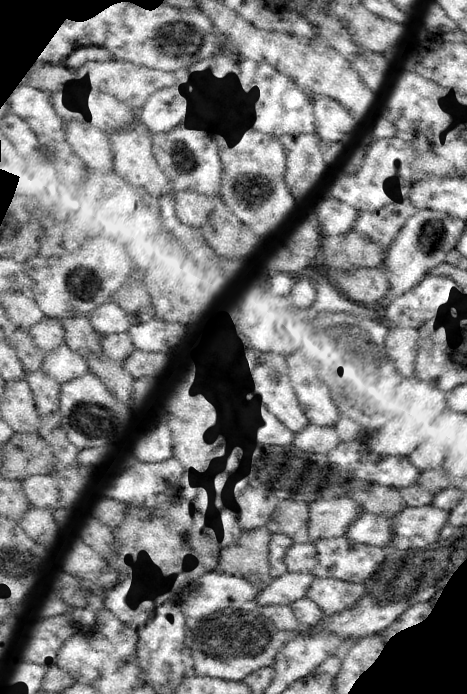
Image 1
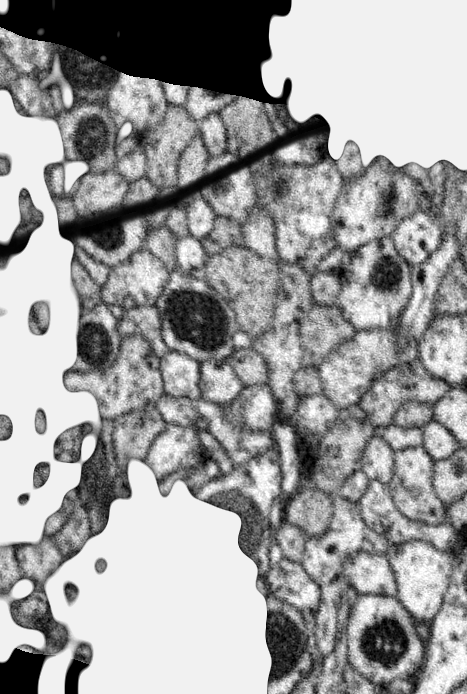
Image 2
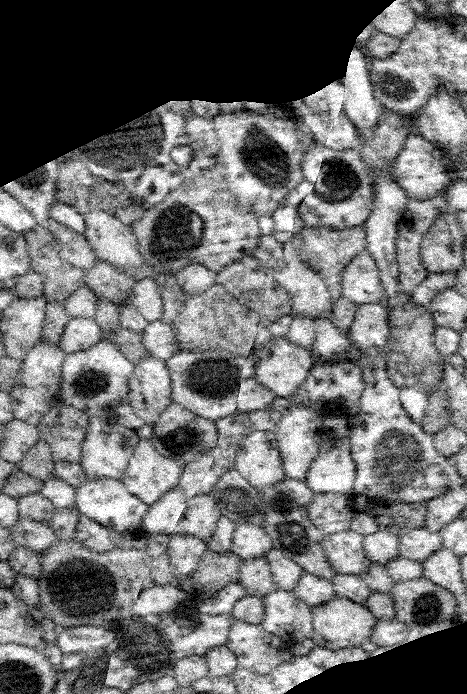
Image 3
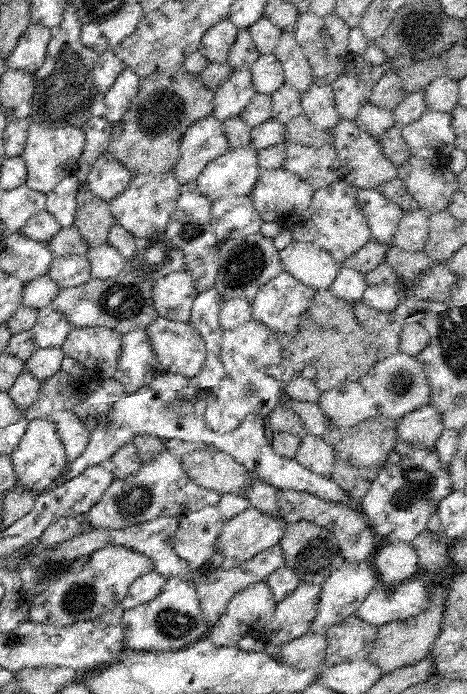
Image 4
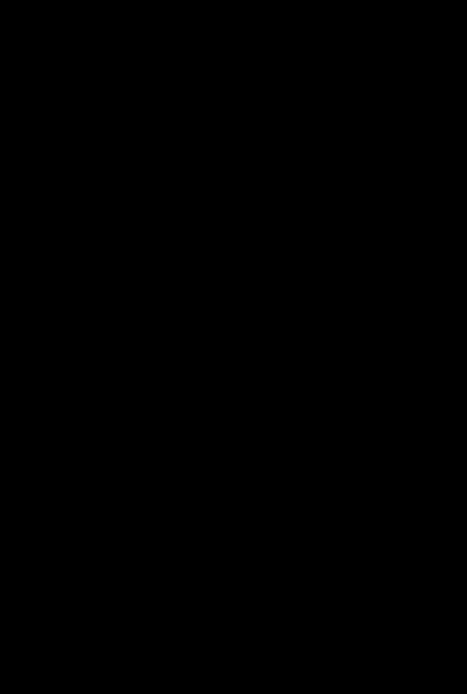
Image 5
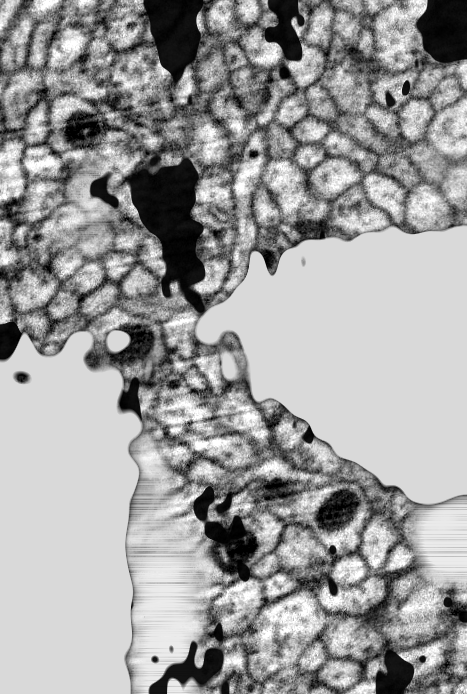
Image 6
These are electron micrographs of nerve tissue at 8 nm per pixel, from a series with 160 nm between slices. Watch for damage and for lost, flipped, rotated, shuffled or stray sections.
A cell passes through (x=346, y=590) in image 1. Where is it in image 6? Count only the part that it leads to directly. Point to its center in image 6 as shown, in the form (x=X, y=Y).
(x=42, y=198)

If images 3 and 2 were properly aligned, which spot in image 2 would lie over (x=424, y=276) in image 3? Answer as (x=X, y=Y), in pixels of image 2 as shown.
(x=384, y=418)

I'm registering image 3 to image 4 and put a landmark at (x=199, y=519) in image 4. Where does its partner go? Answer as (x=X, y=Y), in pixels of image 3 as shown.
(x=463, y=356)

